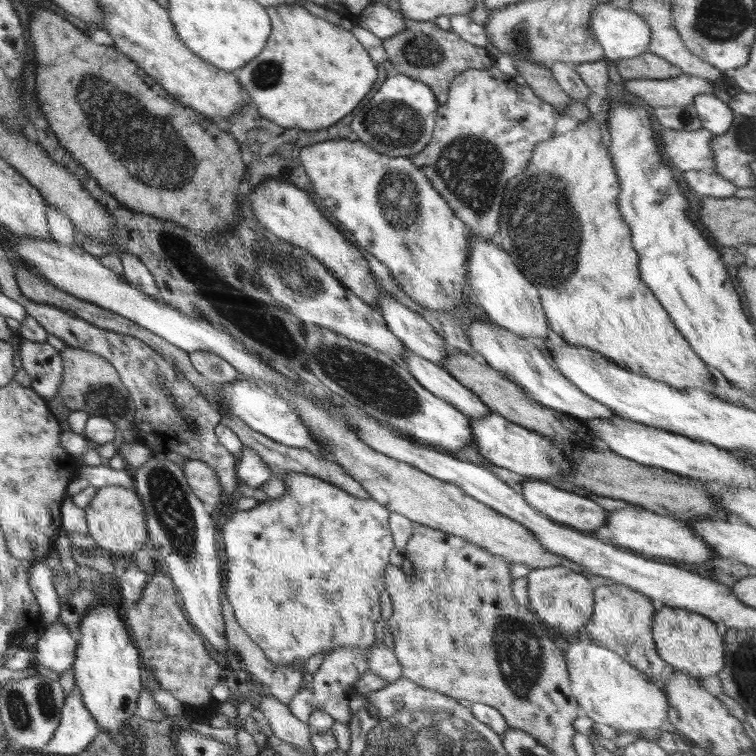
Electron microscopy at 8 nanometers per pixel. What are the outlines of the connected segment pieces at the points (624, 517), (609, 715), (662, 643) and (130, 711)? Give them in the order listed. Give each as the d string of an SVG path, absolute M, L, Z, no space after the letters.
M631 505L624 509L610 508L607 513L607 524L604 526L612 533L616 544L634 553L640 552L644 556L660 556L660 558L670 558L676 562L689 562L690 564L700 564L700 562L706 562L708 558L713 558L716 555L715 552L686 525L685 521Z
M585 627L580 635L568 642L565 661L570 686L582 714L594 722L612 726L619 732L660 728L669 720L668 701L664 690L658 688L641 670L634 668L613 650L587 637Z
M664 606L654 612L651 629L658 656L675 670L691 674L706 683L722 670L725 661L723 636L709 618L687 609Z
M98 604L87 610L80 634L82 638L77 643L77 658L72 666L76 688L100 729L113 735L137 712L138 697L143 688L139 652L124 621L108 604Z

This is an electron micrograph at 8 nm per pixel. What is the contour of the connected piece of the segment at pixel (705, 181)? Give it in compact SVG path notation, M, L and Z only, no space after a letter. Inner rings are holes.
M715 169L701 171L683 171L680 173L690 190L698 196L732 196L738 188L723 176L720 176Z

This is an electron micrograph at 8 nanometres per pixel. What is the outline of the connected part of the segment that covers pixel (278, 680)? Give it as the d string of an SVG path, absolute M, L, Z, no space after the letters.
M226 598L220 600L220 606L222 606L222 616L225 624L225 635L230 646L234 647L240 656L244 659L247 672L251 672L260 682L262 682L265 692L270 694L276 700L282 701L284 704L290 704L292 697L301 689L303 680L303 674L306 673L306 669L295 669L294 666L284 666L276 664L271 661L264 651L246 634L246 631L237 623L235 616L232 612L232 606Z

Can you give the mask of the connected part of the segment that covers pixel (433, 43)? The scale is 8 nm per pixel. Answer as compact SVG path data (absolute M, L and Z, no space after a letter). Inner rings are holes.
M400 13L400 16L404 20L405 29L383 41L386 57L393 64L396 73L409 76L414 80L427 84L432 89L433 95L440 105L447 101L451 82L461 72L468 69L489 69L494 66L494 58L491 56L488 48L472 45L467 40L460 38L455 32L438 27L434 21L414 21L404 17L402 13Z

